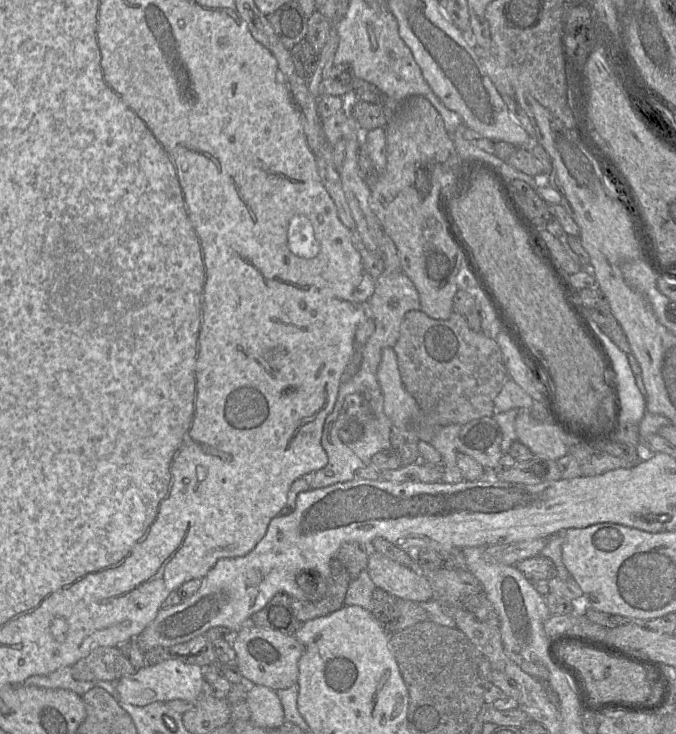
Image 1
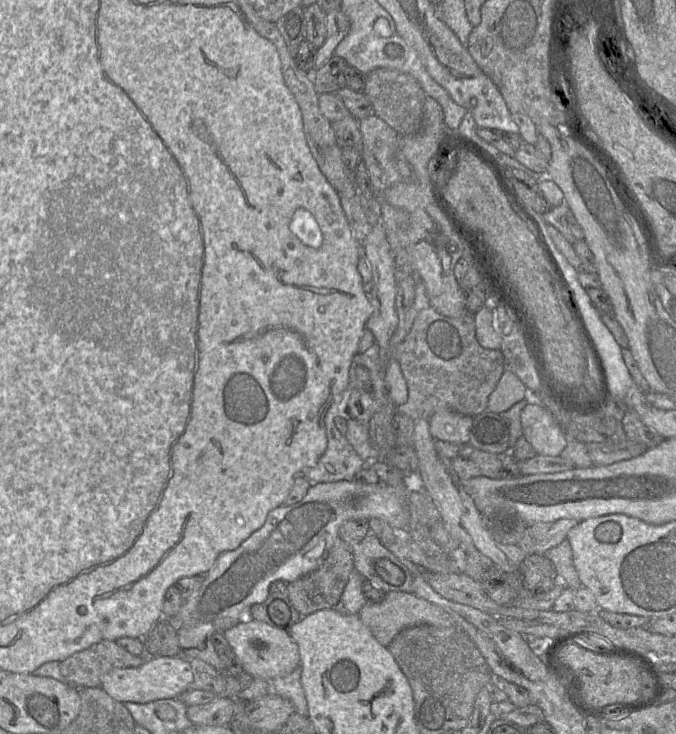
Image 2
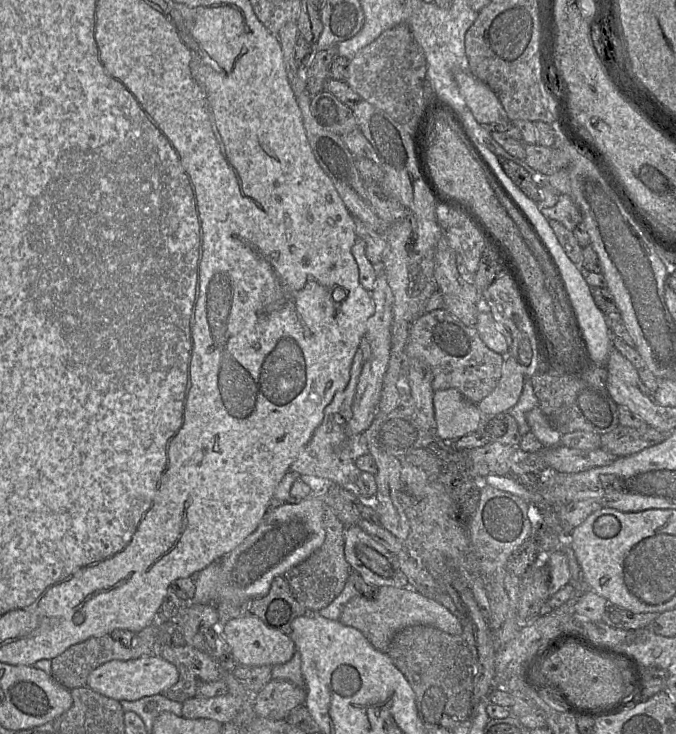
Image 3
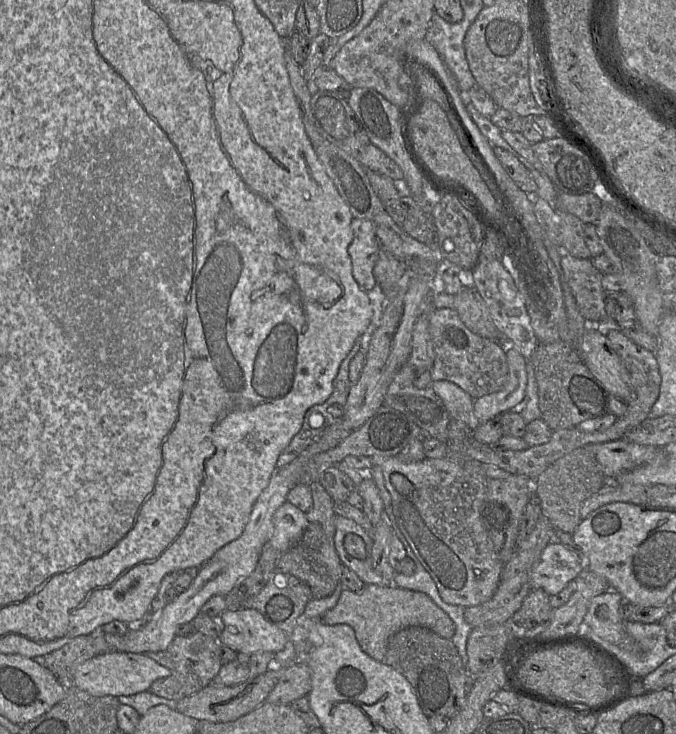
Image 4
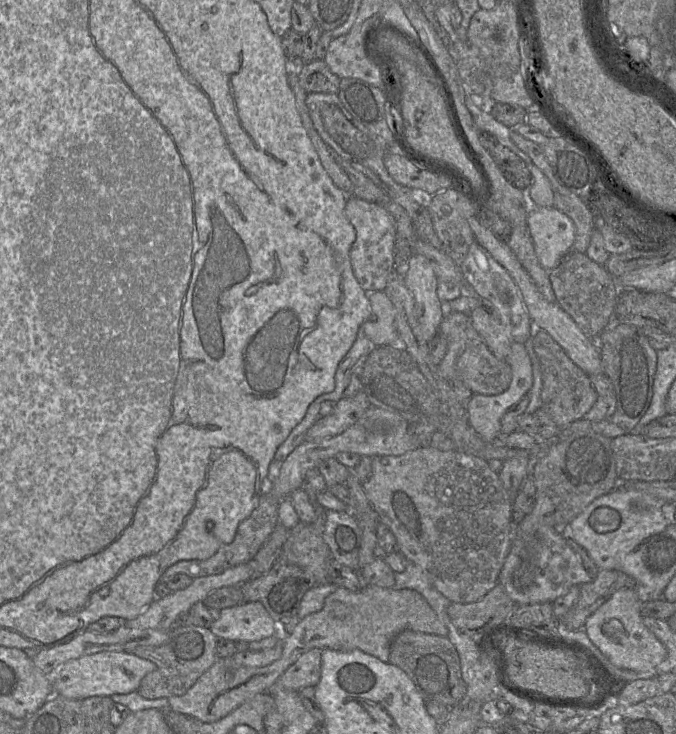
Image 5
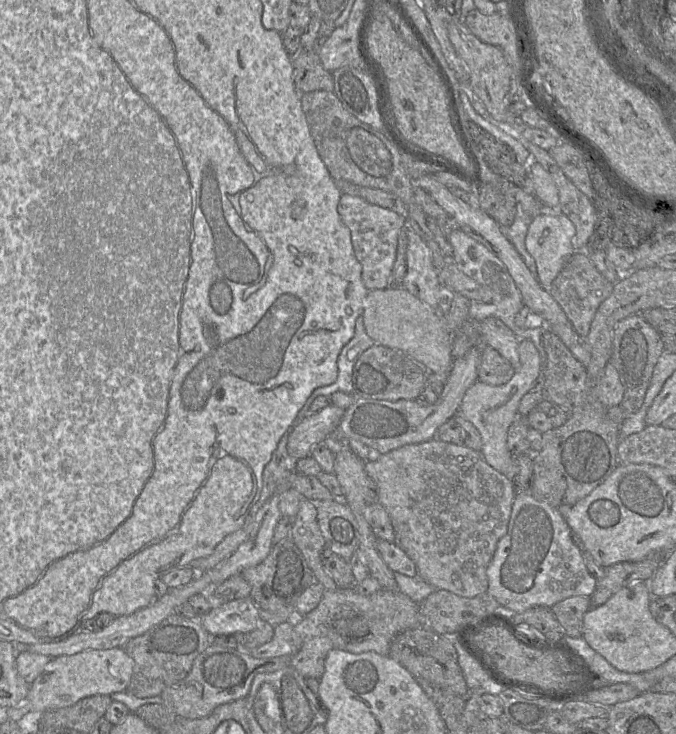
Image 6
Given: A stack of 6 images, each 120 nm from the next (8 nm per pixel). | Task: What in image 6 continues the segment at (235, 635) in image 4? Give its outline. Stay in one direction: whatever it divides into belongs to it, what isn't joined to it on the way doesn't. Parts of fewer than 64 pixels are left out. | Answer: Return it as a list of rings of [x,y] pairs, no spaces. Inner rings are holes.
[[[250,597],[223,603],[199,617],[211,635],[234,635],[253,631],[261,621],[259,610]]]

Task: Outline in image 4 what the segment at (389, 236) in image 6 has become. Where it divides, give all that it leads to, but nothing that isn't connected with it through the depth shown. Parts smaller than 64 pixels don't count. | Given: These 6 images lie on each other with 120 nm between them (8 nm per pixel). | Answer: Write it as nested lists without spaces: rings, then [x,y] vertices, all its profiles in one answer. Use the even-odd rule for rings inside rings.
[[[353,217],[351,227],[354,237],[348,254],[352,261],[352,275],[358,285],[369,292],[377,285],[373,269],[380,254],[380,242],[370,220]]]

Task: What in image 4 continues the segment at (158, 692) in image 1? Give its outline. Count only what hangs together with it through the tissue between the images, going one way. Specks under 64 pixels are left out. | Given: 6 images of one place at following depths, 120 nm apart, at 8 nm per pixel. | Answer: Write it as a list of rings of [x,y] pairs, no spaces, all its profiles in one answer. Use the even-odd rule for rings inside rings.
[[[108,651],[81,663],[73,674],[71,684],[93,696],[129,696],[148,691],[155,680],[170,674],[168,668],[143,653]]]

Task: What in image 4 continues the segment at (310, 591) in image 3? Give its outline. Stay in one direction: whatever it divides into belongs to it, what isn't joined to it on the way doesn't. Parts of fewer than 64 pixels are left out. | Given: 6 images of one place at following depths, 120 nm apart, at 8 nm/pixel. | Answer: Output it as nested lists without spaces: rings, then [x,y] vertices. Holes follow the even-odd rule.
[[[317,481],[310,485],[312,507],[306,513],[308,525],[301,539],[289,550],[282,553],[277,561],[277,569],[295,576],[311,589],[312,598],[321,599],[330,596],[340,583],[344,565],[335,549],[335,514],[334,500]]]

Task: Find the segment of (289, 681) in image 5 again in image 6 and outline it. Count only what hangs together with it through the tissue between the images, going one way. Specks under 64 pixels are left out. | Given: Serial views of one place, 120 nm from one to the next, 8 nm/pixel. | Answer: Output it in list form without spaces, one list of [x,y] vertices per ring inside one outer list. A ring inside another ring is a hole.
[[[327,637],[312,638],[291,656],[290,665],[304,678],[320,679],[324,673],[326,656],[333,648],[332,641]]]

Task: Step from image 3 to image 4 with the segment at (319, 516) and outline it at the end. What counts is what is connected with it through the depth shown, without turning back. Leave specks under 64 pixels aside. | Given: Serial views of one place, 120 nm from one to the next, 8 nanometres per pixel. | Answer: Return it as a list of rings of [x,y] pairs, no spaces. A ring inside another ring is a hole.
[[[286,501],[273,516],[273,532],[265,546],[282,554],[301,539],[307,525],[306,513]]]

